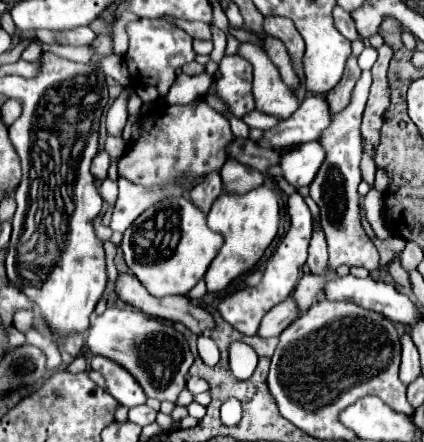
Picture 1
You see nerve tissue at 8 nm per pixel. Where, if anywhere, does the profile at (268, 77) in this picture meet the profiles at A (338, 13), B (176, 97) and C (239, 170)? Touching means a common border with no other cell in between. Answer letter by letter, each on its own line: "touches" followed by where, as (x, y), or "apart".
A: apart
B: apart
C: apart

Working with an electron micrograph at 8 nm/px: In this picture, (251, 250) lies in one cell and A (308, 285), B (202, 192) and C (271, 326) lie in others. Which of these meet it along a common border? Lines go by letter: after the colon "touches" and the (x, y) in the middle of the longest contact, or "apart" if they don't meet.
A: apart
B: touches (212, 203)
C: apart

